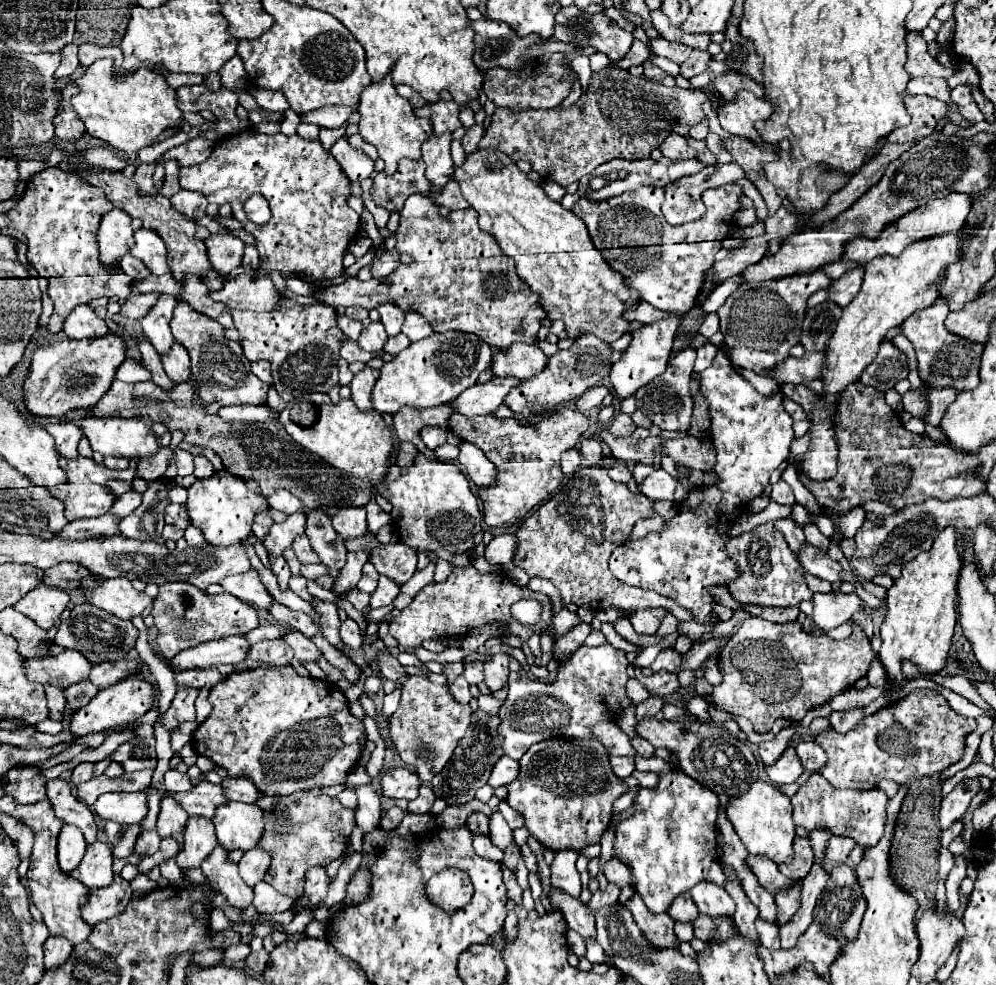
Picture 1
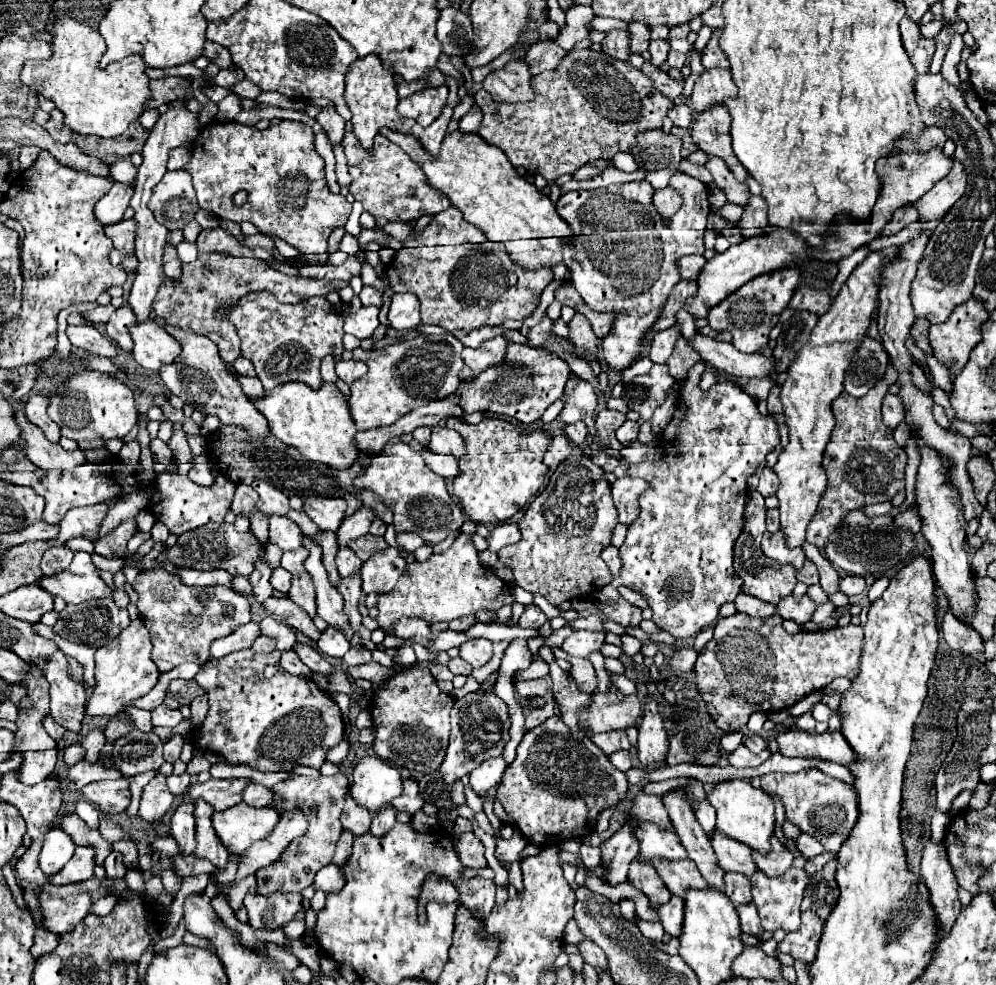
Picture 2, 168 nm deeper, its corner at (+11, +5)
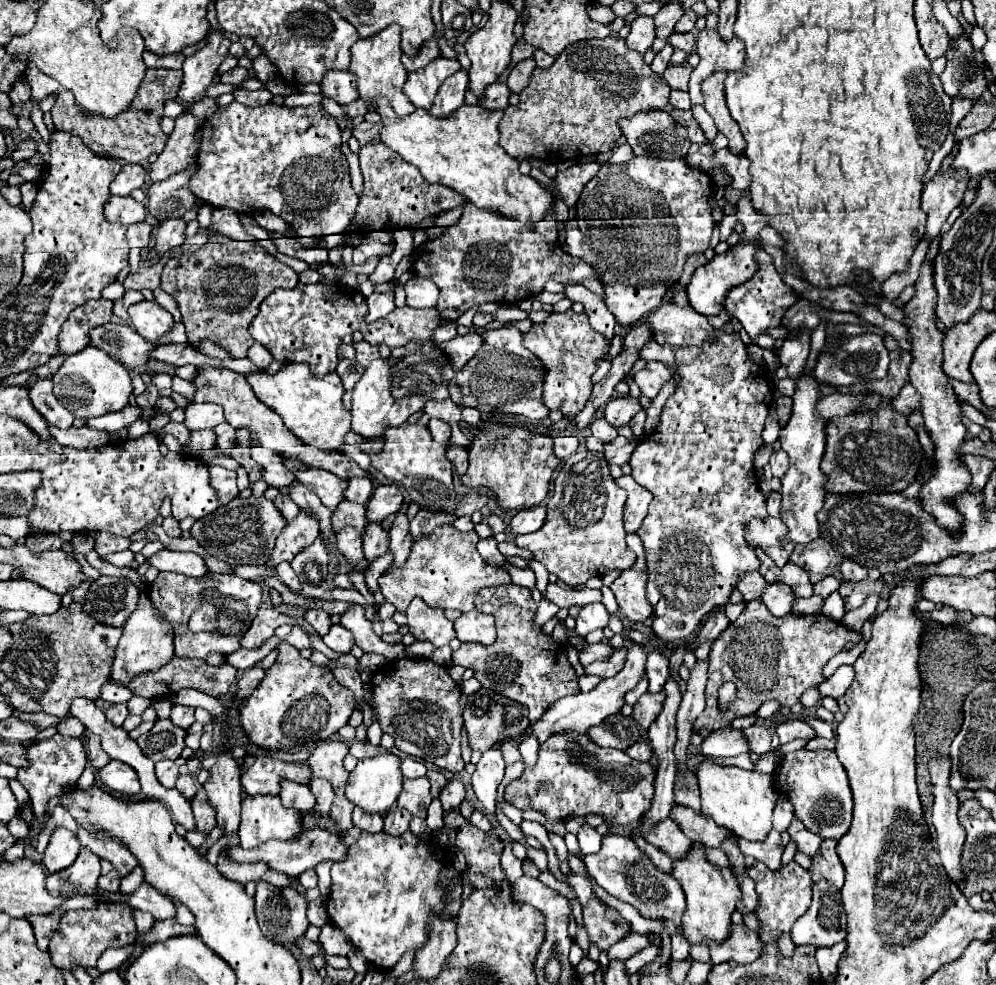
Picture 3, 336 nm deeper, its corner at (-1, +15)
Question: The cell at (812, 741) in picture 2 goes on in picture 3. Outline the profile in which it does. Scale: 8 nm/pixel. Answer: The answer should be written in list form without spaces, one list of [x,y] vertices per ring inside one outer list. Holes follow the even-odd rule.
[[[798,718],[796,720],[790,720],[790,722],[782,722],[778,726],[776,734],[778,734],[778,738],[780,738],[782,744],[786,744],[790,740],[796,740],[796,738],[806,738],[806,740],[816,738],[816,730],[808,722],[798,720]]]

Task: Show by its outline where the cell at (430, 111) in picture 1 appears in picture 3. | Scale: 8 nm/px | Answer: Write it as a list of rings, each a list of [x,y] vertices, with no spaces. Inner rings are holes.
[[[438,58],[432,64],[428,64],[424,70],[408,74],[408,80],[404,84],[404,94],[410,98],[410,102],[416,108],[430,110],[430,104],[434,104],[434,96],[442,82],[460,70],[458,60]]]

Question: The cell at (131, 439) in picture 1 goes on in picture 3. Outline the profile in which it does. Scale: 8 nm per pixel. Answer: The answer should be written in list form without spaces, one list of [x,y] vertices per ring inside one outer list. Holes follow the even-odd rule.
[[[94,346],[84,348],[78,354],[72,354],[64,360],[62,368],[54,374],[54,396],[58,402],[68,408],[76,418],[94,418],[108,412],[120,412],[128,406],[132,396],[130,372],[104,350]]]

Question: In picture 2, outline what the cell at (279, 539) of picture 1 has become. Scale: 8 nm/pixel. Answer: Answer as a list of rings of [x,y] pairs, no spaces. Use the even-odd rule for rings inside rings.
[[[254,480],[252,482],[252,488],[258,492],[258,502],[256,502],[256,508],[266,512],[268,516],[272,514],[280,514],[284,516],[290,506],[288,506],[288,496],[282,494],[280,490],[276,490],[274,486],[270,486],[268,482],[262,482],[262,480]]]

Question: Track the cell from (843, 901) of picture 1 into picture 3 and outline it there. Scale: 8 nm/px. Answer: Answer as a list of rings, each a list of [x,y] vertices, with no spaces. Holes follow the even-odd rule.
[[[824,840],[818,854],[814,856],[814,862],[808,868],[808,872],[810,872],[814,882],[828,880],[840,890],[844,884],[844,868],[842,868],[842,862],[838,858],[836,844],[838,844],[836,840]]]

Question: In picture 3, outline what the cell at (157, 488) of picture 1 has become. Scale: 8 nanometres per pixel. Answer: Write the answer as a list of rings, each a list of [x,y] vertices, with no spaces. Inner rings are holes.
[[[98,532],[96,534],[96,552],[100,556],[106,556],[106,554],[112,554],[112,552],[122,552],[122,550],[128,550],[132,544],[130,538],[120,538],[120,536],[114,536],[114,534],[108,534],[108,532]]]

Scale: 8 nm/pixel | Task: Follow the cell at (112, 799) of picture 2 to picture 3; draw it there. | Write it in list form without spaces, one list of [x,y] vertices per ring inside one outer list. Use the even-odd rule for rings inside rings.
[[[110,760],[110,764],[106,764],[98,774],[100,774],[102,784],[110,792],[116,792],[116,794],[122,794],[122,796],[138,796],[140,794],[138,776],[136,776],[134,768],[130,768],[124,762]]]

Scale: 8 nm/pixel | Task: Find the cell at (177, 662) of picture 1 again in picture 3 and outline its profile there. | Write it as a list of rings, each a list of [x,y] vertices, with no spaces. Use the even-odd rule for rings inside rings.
[[[260,608],[258,616],[252,620],[252,626],[248,628],[246,636],[242,636],[242,648],[256,648],[270,636],[274,636],[274,630],[282,624],[290,624],[292,620],[278,612],[276,608]]]

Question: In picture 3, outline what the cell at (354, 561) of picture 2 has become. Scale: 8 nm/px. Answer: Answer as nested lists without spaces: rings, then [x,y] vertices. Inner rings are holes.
[[[344,528],[336,534],[338,550],[344,554],[346,562],[350,566],[358,566],[364,560],[362,552],[362,534],[358,534],[354,528]]]

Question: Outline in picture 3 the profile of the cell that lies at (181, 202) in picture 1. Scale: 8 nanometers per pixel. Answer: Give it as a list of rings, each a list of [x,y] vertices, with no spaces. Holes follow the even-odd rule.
[[[190,164],[186,170],[176,172],[170,178],[154,182],[150,186],[146,210],[154,218],[154,222],[182,218],[184,212],[196,206],[198,198],[190,192],[190,178],[194,176],[196,168],[196,164]]]

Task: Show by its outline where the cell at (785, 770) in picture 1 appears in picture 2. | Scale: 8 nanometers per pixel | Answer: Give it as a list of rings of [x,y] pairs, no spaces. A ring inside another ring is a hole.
[[[738,746],[726,758],[728,758],[728,764],[730,766],[748,768],[748,766],[760,766],[768,756],[770,756],[770,750],[764,750],[762,754],[750,754],[750,750],[746,750],[746,746]]]

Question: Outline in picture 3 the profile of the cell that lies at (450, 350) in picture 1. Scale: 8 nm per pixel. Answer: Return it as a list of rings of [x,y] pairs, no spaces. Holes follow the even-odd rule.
[[[434,340],[426,344],[410,342],[402,348],[392,348],[390,358],[374,360],[354,386],[352,396],[352,430],[374,438],[380,436],[390,426],[400,426],[408,420],[410,414],[424,408],[426,400],[446,400],[450,398],[450,380],[456,376],[456,370],[450,368],[450,360],[438,352]]]

